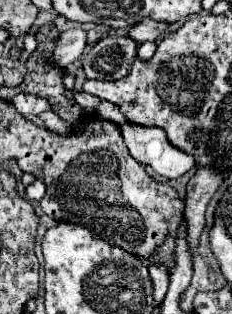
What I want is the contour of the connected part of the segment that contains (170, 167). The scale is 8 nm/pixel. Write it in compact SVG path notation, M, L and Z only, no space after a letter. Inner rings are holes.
M123 126L123 138L137 162L151 166L165 178L179 178L195 166L189 154L165 142L165 134L157 126Z

